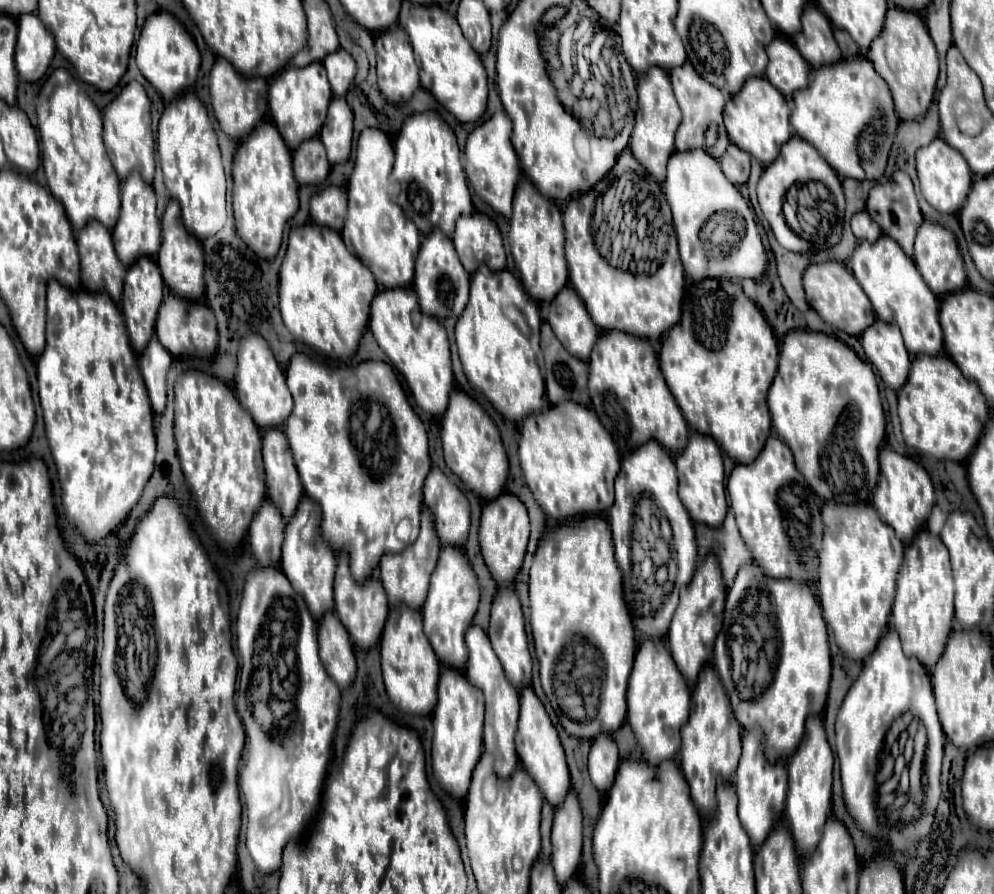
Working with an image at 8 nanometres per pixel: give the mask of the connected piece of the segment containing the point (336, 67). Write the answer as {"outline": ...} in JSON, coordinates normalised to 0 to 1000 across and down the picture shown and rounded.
{"outline":[[[338,56],[336,60],[328,63],[324,67],[328,81],[330,81],[330,92],[334,96],[336,110],[342,110],[350,103],[356,85],[358,85],[358,69],[348,56]]]}

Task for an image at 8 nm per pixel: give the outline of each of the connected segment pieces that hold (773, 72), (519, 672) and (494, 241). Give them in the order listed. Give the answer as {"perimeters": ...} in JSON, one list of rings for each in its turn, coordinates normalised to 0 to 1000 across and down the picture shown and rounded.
{"perimeters":[[[[781,40],[779,47],[775,47],[775,51],[771,54],[771,58],[775,63],[771,87],[791,110],[813,96],[815,74],[791,40]]],[[[501,660],[499,669],[497,669],[497,676],[495,676],[491,714],[495,718],[495,725],[497,725],[499,734],[505,740],[509,758],[519,770],[533,767],[535,765],[535,734],[533,734],[533,725],[531,725],[531,714],[529,714],[529,700],[527,700],[523,671],[521,671],[517,660]]],[[[477,237],[475,242],[461,244],[455,271],[467,302],[473,306],[479,304],[483,295],[489,295],[495,304],[507,302],[509,298],[503,257],[487,239]]]]}

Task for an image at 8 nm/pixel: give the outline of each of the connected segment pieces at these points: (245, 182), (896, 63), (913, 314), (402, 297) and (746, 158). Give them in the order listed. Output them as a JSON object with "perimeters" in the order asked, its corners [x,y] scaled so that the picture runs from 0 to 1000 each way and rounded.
{"perimeters":[[[[274,136],[260,139],[260,145],[241,159],[235,172],[233,186],[233,235],[237,260],[243,271],[262,289],[274,291],[284,273],[286,251],[300,235],[300,206],[296,204],[296,192],[292,186],[292,168],[284,159],[280,145],[276,145]]],[[[893,11],[891,29],[887,38],[875,49],[873,67],[877,69],[879,78],[891,89],[899,112],[899,125],[905,136],[926,136],[940,112],[944,89],[944,60],[928,20],[913,11]]],[[[883,266],[879,275],[871,275],[871,271],[865,271],[859,280],[859,286],[855,291],[855,302],[871,331],[875,333],[881,353],[887,360],[901,362],[907,371],[911,391],[918,398],[932,396],[932,398],[944,398],[948,391],[948,367],[944,360],[944,333],[938,329],[938,324],[928,315],[928,309],[924,306],[918,289],[913,289],[903,271],[897,266]]],[[[414,322],[384,324],[374,336],[372,371],[376,374],[380,387],[392,400],[392,407],[408,425],[421,456],[435,465],[445,465],[451,456],[451,445],[457,432],[453,385],[447,365],[439,356],[429,356],[421,347],[421,333],[416,333]]],[[[734,161],[730,168],[730,177],[726,177],[724,181],[728,197],[738,206],[751,206],[753,197],[755,197],[755,172],[751,172],[748,168],[744,168],[742,163]]]]}

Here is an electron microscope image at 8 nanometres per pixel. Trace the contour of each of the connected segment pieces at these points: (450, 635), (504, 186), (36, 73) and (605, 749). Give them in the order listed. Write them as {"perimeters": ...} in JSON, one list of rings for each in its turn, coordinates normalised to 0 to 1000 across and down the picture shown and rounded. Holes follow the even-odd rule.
{"perimeters":[[[[445,611],[439,638],[433,649],[431,669],[425,678],[425,698],[429,714],[433,716],[439,734],[447,745],[467,749],[471,740],[471,725],[467,718],[467,709],[475,698],[475,691],[481,680],[481,671],[483,671],[481,649],[479,642],[475,640],[469,620],[465,615],[453,615],[453,611]]],[[[499,125],[493,134],[475,145],[475,150],[469,157],[467,177],[469,197],[479,219],[483,219],[493,233],[497,233],[497,237],[505,239],[507,244],[513,244],[517,213],[523,199],[523,181],[513,159],[513,132],[509,132],[509,125]]],[[[24,16],[16,22],[18,27],[18,47],[16,47],[16,78],[22,89],[38,92],[56,58],[54,40],[38,25],[36,16]],[[20,56],[20,58],[18,58]]],[[[604,821],[594,837],[592,866],[602,886],[612,886],[622,861],[622,837],[612,821]]]]}

